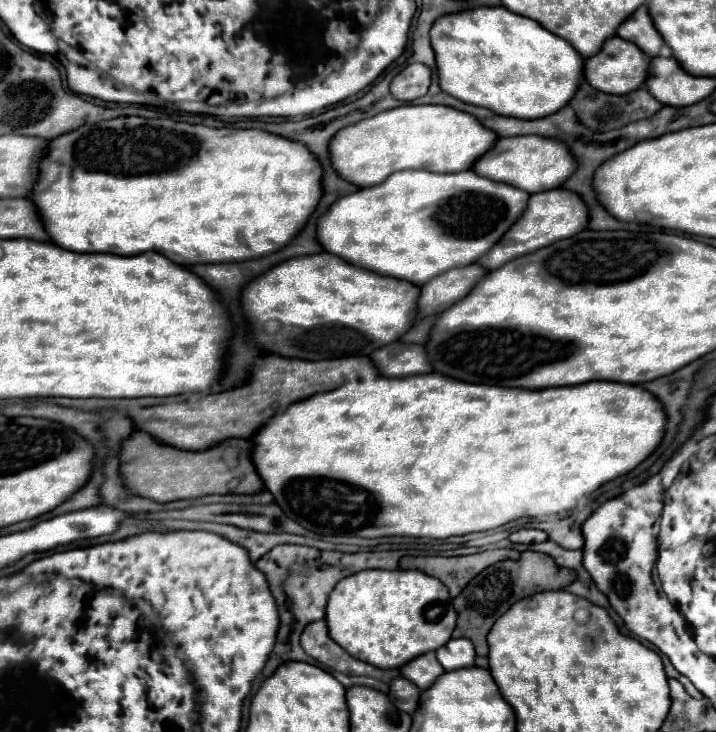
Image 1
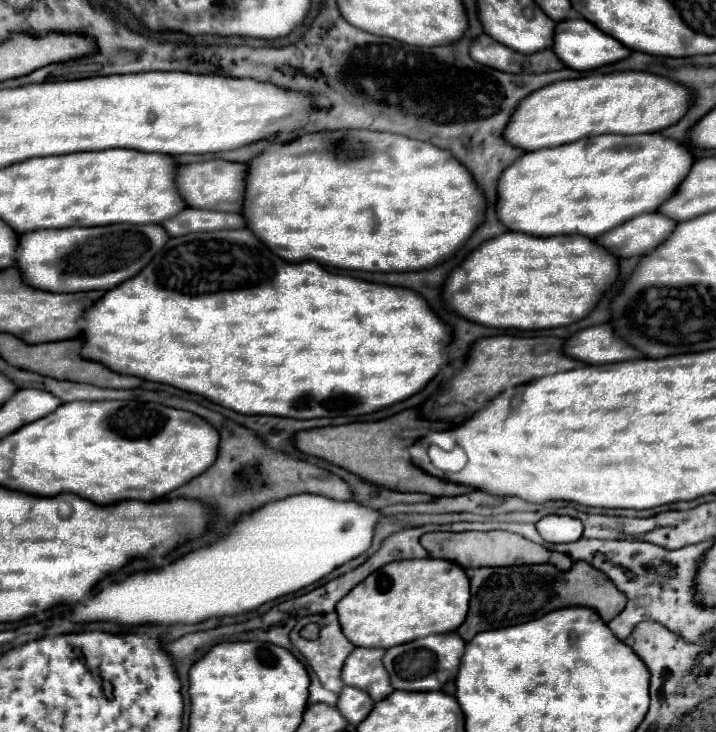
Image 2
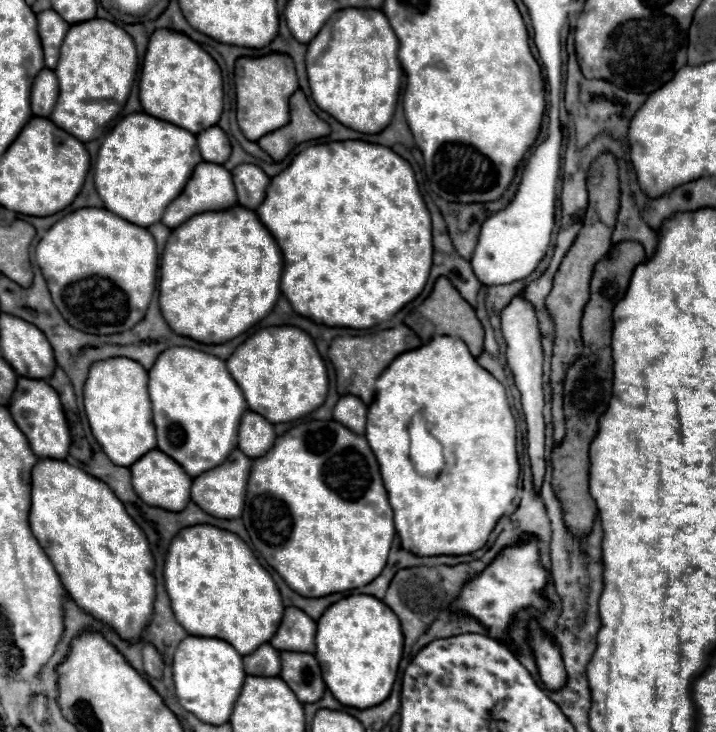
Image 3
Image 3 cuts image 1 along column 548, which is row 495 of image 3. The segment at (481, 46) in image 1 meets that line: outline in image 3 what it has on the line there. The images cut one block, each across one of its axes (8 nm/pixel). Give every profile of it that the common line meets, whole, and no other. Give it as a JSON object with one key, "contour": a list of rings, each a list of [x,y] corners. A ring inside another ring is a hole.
{"contour":[[[38,460],[32,476],[32,504],[30,504],[30,528],[44,548],[46,556],[54,564],[70,598],[96,620],[110,626],[122,640],[136,642],[150,624],[156,598],[154,580],[154,556],[146,534],[128,516],[124,504],[84,470],[70,466],[62,460]]]}

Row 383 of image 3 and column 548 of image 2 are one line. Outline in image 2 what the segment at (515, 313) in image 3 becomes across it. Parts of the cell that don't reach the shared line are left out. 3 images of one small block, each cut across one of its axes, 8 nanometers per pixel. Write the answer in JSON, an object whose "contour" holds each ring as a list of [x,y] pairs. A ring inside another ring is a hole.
{"contour":[[[544,516],[536,530],[546,542],[576,542],[582,536],[582,522],[570,516]]]}

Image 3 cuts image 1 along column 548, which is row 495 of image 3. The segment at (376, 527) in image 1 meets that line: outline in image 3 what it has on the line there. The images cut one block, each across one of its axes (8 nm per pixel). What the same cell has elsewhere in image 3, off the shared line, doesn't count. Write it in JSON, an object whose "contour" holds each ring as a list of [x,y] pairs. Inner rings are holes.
{"contour":[[[434,336],[422,348],[416,348],[414,352],[404,352],[402,356],[398,356],[398,360],[392,360],[392,364],[386,368],[386,372],[382,372],[378,376],[378,380],[376,380],[376,396],[374,396],[372,404],[368,406],[366,440],[368,440],[368,444],[370,444],[370,448],[372,448],[372,452],[374,452],[376,460],[378,460],[378,464],[380,464],[382,480],[386,484],[388,500],[390,500],[390,506],[392,506],[392,512],[394,512],[394,526],[396,526],[396,532],[400,536],[400,542],[412,554],[418,554],[418,556],[436,556],[436,554],[470,554],[474,550],[480,550],[486,544],[492,528],[498,522],[498,518],[508,510],[508,506],[512,504],[512,500],[516,496],[516,484],[518,484],[520,464],[518,464],[518,456],[516,456],[516,422],[514,422],[514,416],[512,416],[510,406],[508,406],[508,400],[506,400],[506,390],[504,390],[504,386],[488,370],[484,370],[476,362],[476,358],[470,354],[470,350],[466,348],[466,344],[462,340],[458,340],[456,336]],[[418,410],[424,410],[426,412],[426,418],[424,418],[424,412],[418,412]],[[414,412],[418,412],[418,414],[414,414]],[[408,420],[410,420],[410,424],[406,426]],[[426,420],[430,420],[430,432],[432,434],[428,432]],[[404,426],[408,428],[410,440],[406,436],[406,428]],[[408,448],[410,448],[410,460],[412,460],[414,468],[412,468],[412,464],[408,460]],[[442,448],[444,448],[444,456],[442,456]],[[444,458],[446,458],[446,466],[448,466],[446,472],[442,472],[444,470]],[[440,472],[442,472],[442,476],[438,476],[438,478],[422,478],[422,476],[436,476]]]}

